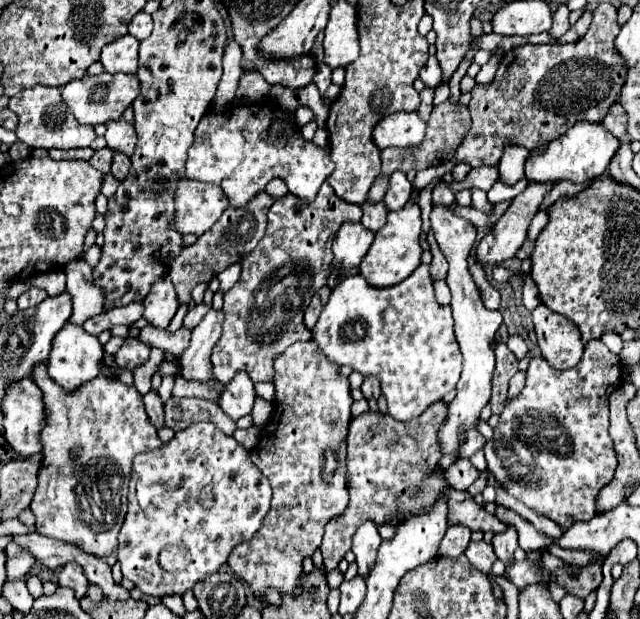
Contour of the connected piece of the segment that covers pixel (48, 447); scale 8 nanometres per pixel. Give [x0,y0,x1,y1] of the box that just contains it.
[30,365,162,567]

